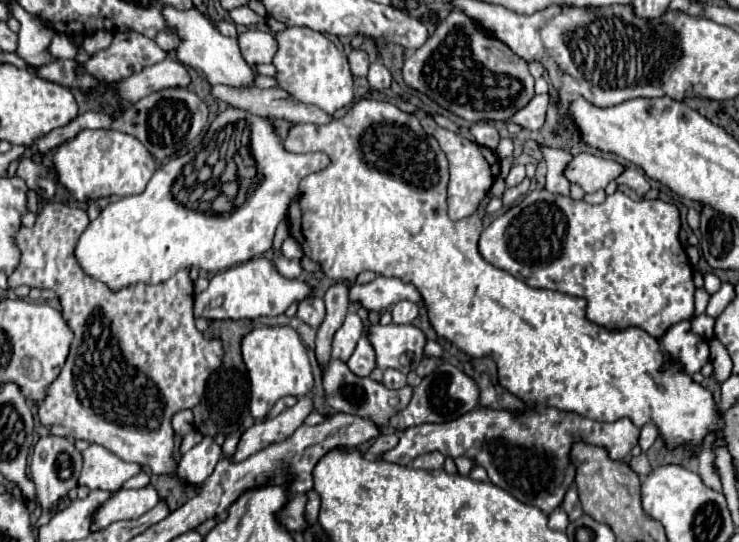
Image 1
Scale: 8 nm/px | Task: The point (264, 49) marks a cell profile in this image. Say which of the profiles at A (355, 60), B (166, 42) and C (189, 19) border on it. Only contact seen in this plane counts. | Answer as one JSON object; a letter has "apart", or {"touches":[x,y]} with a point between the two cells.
{"A":"apart","B":"apart","C":{"touches":[241,54]}}

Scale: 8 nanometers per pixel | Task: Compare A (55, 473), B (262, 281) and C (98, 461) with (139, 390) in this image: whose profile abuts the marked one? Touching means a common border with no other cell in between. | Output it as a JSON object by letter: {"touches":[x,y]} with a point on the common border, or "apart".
{"A":{"touches":[61,436]},"B":{"touches":[193,306]},"C":{"touches":[117,455]}}

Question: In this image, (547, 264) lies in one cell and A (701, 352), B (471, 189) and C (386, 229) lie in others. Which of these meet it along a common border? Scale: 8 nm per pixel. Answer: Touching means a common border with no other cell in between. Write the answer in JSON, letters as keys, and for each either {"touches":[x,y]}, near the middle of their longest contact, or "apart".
{"A":{"touches":[672,325]},"B":"apart","C":{"touches":[560,292]}}

